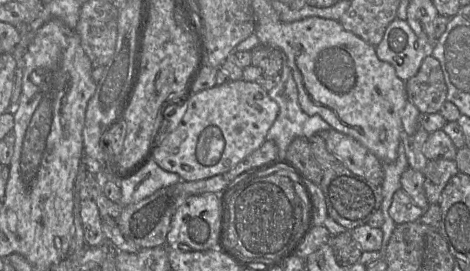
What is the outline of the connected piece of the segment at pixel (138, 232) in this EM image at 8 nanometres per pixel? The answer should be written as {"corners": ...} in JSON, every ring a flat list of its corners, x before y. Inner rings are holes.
{"corners":[[221,174,198,181,180,181,174,185,161,188,137,203,124,206,118,225,121,231,141,248,154,248,167,245,167,234,170,229,172,217,178,207,188,197,193,195,205,193,219,194,226,184,227,182,223,174]]}

